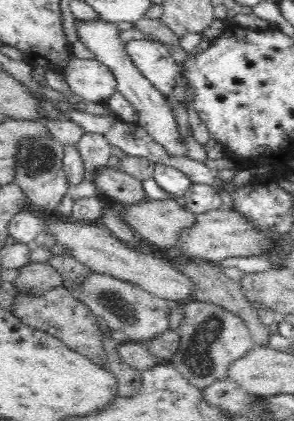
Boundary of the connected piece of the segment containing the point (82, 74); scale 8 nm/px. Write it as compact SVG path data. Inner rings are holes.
M71 56L61 72L71 92L81 100L105 102L117 92L115 74L109 72L109 68L99 60L83 60Z

